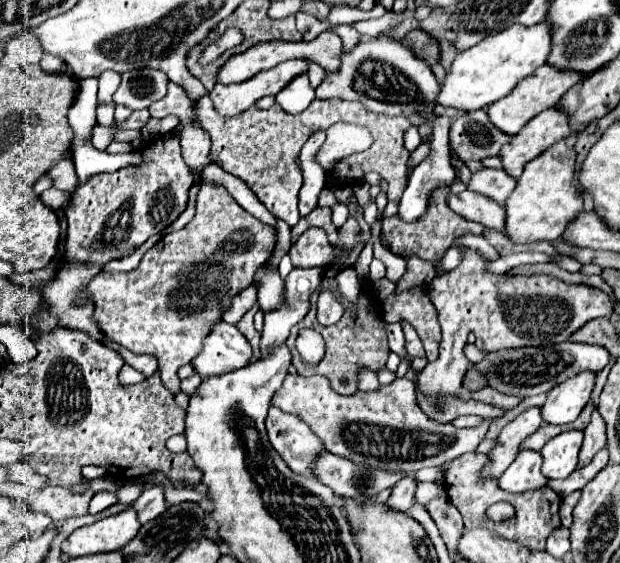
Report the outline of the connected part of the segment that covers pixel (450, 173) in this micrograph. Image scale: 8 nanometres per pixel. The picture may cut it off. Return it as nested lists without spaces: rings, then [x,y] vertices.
[[[440,116],[436,119],[432,132],[431,153],[426,160],[422,160],[412,172],[408,180],[408,188],[404,190],[404,196],[400,200],[400,208],[398,208],[398,218],[404,222],[418,222],[430,204],[430,196],[434,190],[438,190],[440,186],[450,186],[454,182],[454,170],[452,170],[452,160],[448,146],[449,130],[451,119],[446,116]]]

